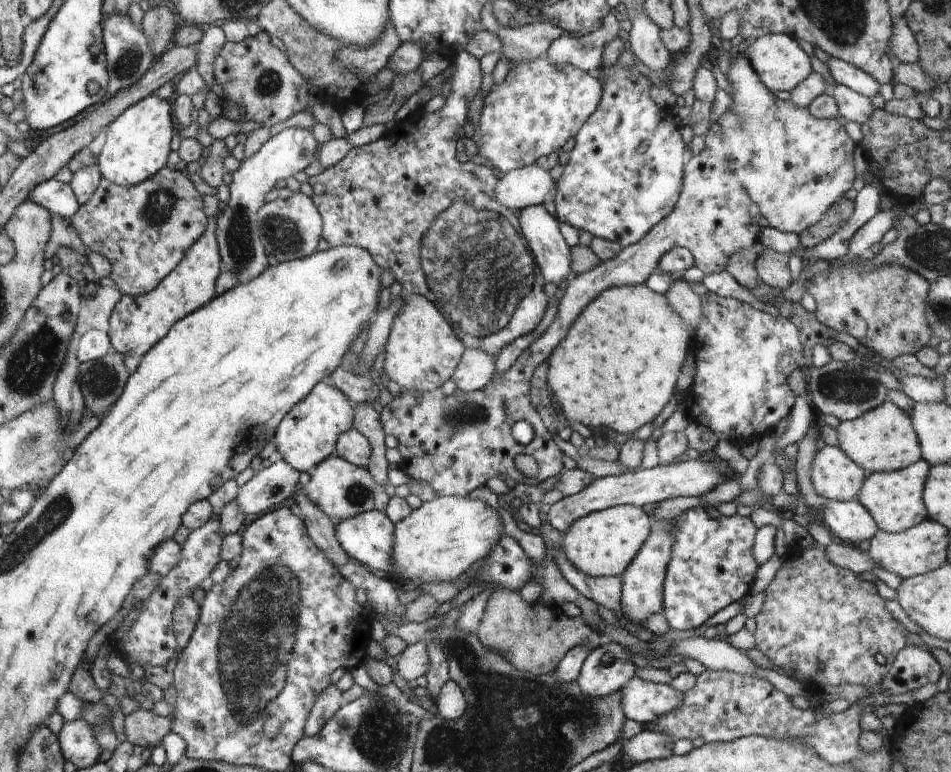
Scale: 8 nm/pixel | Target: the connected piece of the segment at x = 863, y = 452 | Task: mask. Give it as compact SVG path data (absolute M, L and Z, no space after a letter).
M888 400L854 420L840 421L836 430L837 445L867 474L897 471L921 459L911 415Z

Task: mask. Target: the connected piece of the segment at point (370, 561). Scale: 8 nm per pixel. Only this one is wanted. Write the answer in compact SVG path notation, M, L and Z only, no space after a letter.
M369 510L356 517L335 521L335 535L350 559L354 559L359 563L362 562L373 572L399 583L400 579L395 576L391 568L391 548L394 546L395 540L395 523L387 517L385 512Z

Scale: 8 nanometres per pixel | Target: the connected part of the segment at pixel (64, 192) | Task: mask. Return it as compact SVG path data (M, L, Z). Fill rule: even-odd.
M48 179L35 186L30 192L30 200L43 206L51 214L70 218L79 207L73 188L67 183Z

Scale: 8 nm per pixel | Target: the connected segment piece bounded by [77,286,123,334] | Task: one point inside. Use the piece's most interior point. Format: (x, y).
(96, 312)

